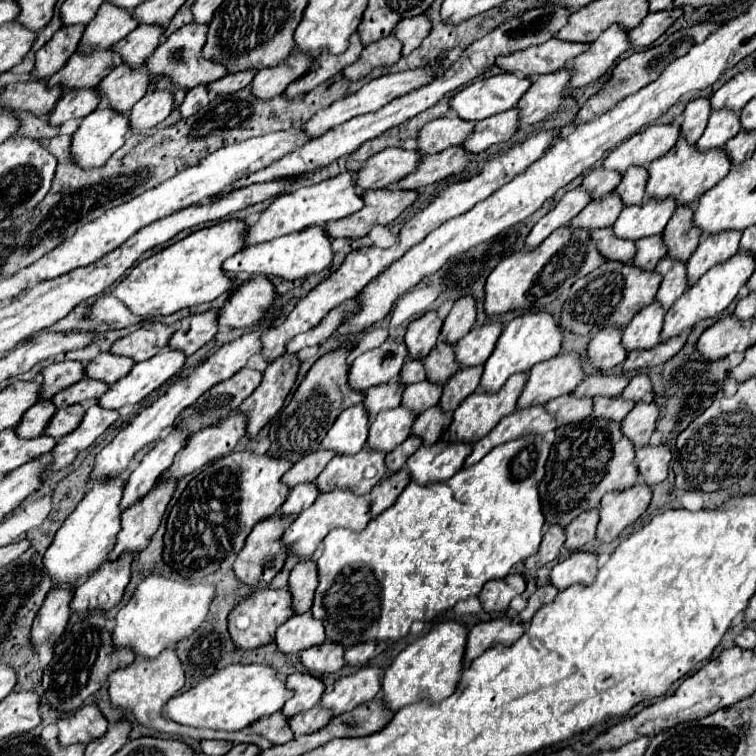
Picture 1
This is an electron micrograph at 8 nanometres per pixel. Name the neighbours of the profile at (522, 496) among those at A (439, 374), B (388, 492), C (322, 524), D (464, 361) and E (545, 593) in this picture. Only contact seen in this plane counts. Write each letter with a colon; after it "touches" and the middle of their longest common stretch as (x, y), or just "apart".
A: apart
B: touches (394, 501)
C: touches (344, 528)
D: apart
E: apart

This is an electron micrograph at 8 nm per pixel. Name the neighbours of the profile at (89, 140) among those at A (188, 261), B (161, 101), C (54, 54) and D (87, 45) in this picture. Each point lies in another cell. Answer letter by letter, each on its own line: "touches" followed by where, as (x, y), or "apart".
A: apart
B: touches (128, 122)
C: apart
D: apart

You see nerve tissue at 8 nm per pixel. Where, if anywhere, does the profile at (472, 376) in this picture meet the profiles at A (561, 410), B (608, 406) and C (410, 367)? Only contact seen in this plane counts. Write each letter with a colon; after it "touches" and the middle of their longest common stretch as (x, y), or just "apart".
A: apart
B: apart
C: apart

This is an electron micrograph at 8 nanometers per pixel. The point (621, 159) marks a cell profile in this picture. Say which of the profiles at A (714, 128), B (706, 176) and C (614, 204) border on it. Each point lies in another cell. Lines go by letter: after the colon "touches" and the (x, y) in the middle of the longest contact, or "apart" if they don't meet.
A: apart
B: touches (664, 154)
C: apart

